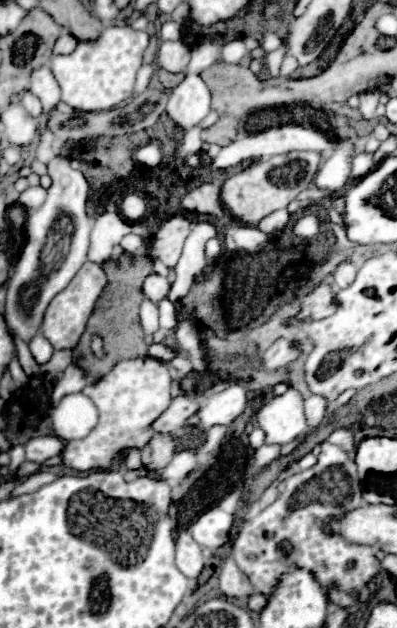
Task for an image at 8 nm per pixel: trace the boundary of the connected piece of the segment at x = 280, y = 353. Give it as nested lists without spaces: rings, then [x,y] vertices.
[[[280,338],[262,354],[262,368],[264,370],[284,368],[288,362],[296,360],[296,356],[298,356],[298,346],[294,342]]]

